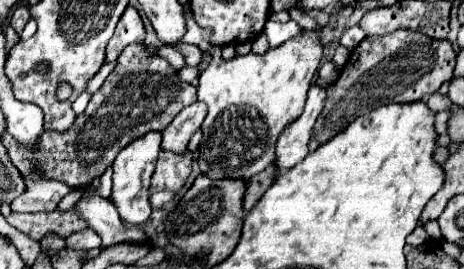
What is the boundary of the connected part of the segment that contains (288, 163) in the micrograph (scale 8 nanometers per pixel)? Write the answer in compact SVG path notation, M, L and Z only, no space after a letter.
M312 85L308 89L304 113L292 125L288 125L288 131L280 135L280 141L276 145L276 161L274 161L276 177L292 169L296 163L300 163L310 153L308 141L312 137L312 129L314 129L314 123L322 107L324 107L324 89L320 89L318 85Z

